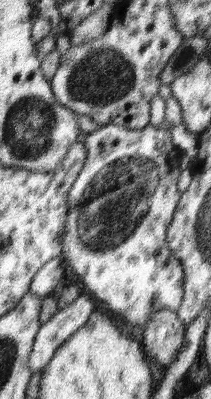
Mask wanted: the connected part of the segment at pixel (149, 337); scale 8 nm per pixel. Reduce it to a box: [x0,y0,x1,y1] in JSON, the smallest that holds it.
[143,308,186,369]

